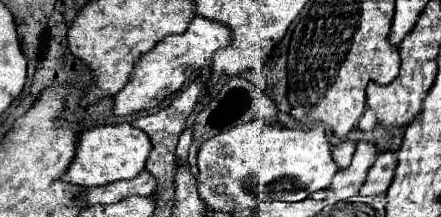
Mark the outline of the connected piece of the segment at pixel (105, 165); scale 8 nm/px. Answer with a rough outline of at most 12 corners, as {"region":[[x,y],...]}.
{"region":[[127,122],[79,136],[61,180],[83,188],[131,180],[151,140]]}

